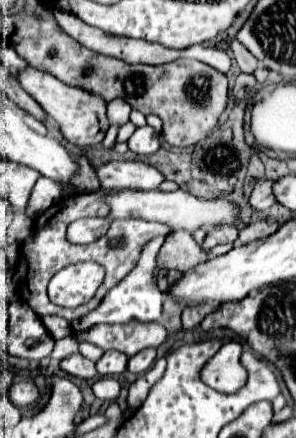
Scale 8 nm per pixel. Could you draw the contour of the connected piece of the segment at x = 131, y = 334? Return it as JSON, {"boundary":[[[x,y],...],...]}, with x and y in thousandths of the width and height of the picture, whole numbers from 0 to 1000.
{"boundary":[[[443,735],[429,744],[321,740],[253,767],[267,781],[301,781],[348,799],[402,799],[416,808],[456,813],[490,795],[537,795],[557,781],[564,758],[544,740]]]}

